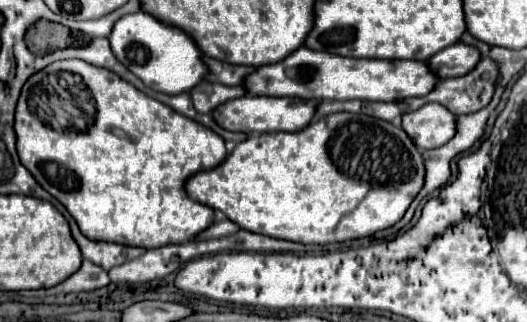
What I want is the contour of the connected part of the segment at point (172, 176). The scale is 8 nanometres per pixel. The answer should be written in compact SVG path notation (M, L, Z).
M58 60L50 66L46 66L44 70L40 70L38 74L34 74L22 88L18 106L16 106L16 148L18 148L18 156L20 162L30 170L30 174L36 178L36 182L50 192L60 204L64 204L64 208L70 212L70 216L76 220L76 224L80 226L82 234L88 236L90 240L102 240L102 242L118 242L124 246L140 246L140 248L162 248L166 244L182 244L186 240L196 238L200 232L204 232L212 222L214 222L214 210L210 206L202 206L200 202L194 202L186 190L184 184L190 176L202 172L202 170L210 170L214 168L214 164L222 164L228 156L224 140L212 132L210 128L174 112L170 106L146 96L144 92L136 90L130 82L122 80L118 74L106 70L106 68L98 68L92 64L86 64L82 60Z

